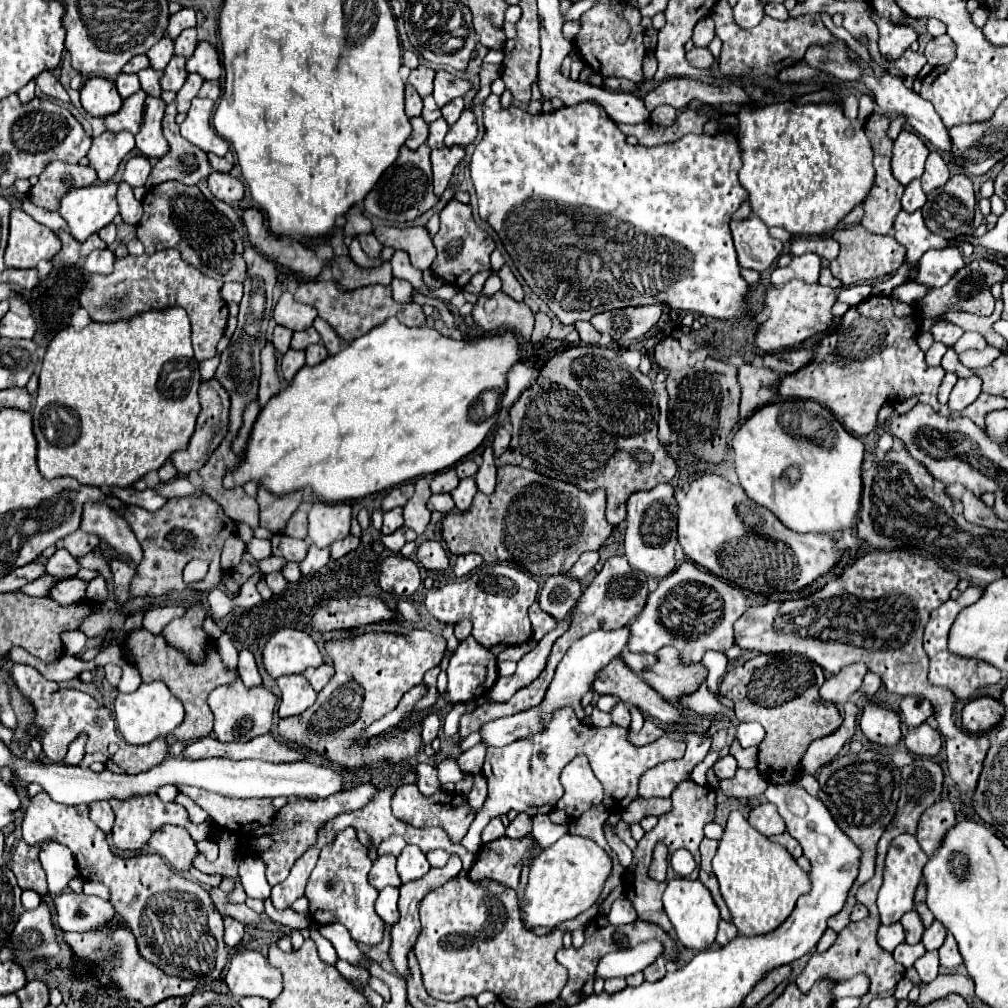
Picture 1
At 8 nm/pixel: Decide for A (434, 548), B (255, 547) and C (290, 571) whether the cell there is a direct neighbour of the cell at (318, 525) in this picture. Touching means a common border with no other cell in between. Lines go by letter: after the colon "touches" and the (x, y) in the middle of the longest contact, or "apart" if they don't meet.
A: apart
B: apart
C: apart

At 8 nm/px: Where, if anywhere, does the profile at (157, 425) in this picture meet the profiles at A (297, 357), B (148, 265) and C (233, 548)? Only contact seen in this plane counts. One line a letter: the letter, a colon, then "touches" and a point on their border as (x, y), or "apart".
A: apart
B: touches (160, 309)
C: apart

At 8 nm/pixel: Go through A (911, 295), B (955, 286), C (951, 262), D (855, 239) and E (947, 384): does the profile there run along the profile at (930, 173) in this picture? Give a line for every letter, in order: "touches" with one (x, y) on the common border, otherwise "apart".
A: apart
B: apart
C: apart
D: apart
E: apart

